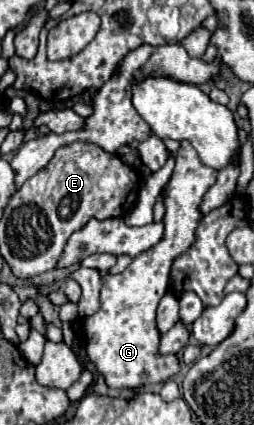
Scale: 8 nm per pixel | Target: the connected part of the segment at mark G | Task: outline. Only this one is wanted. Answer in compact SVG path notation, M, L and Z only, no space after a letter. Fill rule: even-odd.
M182 140L176 152L176 168L162 192L166 208L162 240L134 258L124 272L116 276L102 272L100 310L90 318L78 318L74 322L76 334L86 338L88 358L96 364L110 388L140 388L164 382L178 372L178 358L174 354L158 356L160 332L156 330L156 308L168 290L168 274L174 258L184 254L196 240L196 228L202 222L200 204L216 182L216 176L218 172L214 168L200 162L192 144Z

